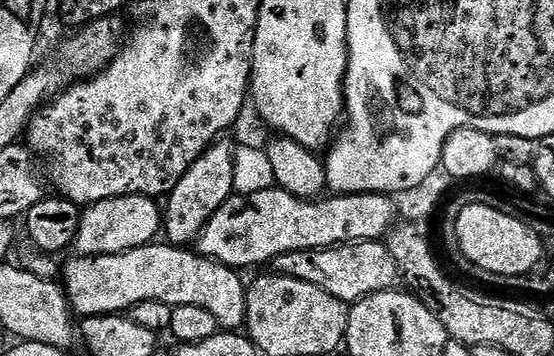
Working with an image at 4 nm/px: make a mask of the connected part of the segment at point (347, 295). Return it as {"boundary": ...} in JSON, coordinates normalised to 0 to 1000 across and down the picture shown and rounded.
{"boundary":[[[644,677],[634,688],[606,688],[601,699],[523,705],[498,722],[495,753],[500,770],[567,795],[567,806],[588,817],[588,829],[603,829],[603,840],[623,851],[641,851],[670,823],[717,809],[724,787],[699,685],[686,677]]]}

